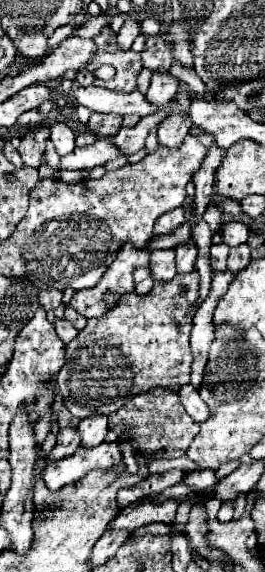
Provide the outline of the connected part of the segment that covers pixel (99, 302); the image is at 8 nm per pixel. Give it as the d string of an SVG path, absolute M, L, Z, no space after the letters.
M124 244L100 282L94 288L74 292L70 306L84 318L104 316L126 292L134 290L132 272L140 266L146 266L148 260L150 254L146 252L146 246L134 248L134 244Z

